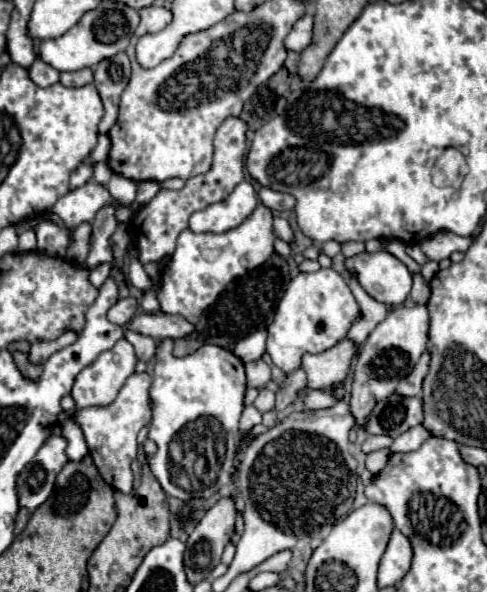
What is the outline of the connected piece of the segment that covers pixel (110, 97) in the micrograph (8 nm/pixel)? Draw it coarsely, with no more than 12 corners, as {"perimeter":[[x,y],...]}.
{"perimeter":[[125,53],[95,67],[105,115],[119,113],[131,77]]}

